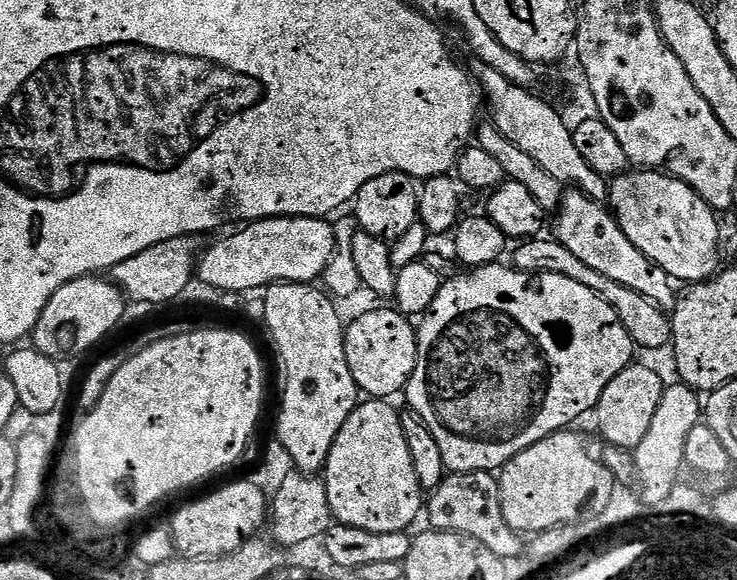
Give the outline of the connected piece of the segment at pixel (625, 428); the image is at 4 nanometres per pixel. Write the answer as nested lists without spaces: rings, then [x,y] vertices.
[[[633,362],[622,374],[618,374],[602,390],[602,398],[594,409],[596,424],[602,435],[608,439],[607,443],[616,448],[634,450],[642,438],[646,438],[646,430],[650,430],[650,422],[654,422],[654,414],[658,411],[658,402],[662,402],[662,394],[666,387],[663,380],[652,368],[644,364]]]

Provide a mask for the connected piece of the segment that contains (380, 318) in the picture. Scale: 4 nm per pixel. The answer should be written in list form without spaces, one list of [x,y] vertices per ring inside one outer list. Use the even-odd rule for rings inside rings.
[[[392,306],[364,312],[345,327],[346,358],[361,393],[372,398],[396,398],[392,396],[407,389],[418,362],[417,333],[417,325]]]

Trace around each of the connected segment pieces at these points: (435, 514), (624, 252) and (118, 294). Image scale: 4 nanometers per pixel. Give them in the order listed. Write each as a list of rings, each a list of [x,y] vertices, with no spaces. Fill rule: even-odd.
[[[454,472],[445,475],[441,484],[431,489],[427,497],[426,520],[427,516],[427,523],[431,527],[478,538],[478,542],[482,542],[486,550],[498,554],[505,562],[512,562],[515,556],[525,555],[525,537],[506,522],[502,514],[500,482],[493,473]]]
[[[572,188],[563,195],[557,215],[559,216],[554,232],[555,239],[566,246],[580,262],[598,271],[598,274],[603,274],[606,278],[611,278],[614,282],[650,298],[650,302],[660,308],[675,308],[678,288],[672,277],[630,242],[615,215],[605,205],[591,199],[581,190]]]
[[[100,274],[79,276],[66,282],[38,318],[30,340],[42,354],[53,358],[76,356],[79,352],[88,352],[99,340],[104,340],[120,324],[124,316],[126,297],[111,279]]]

